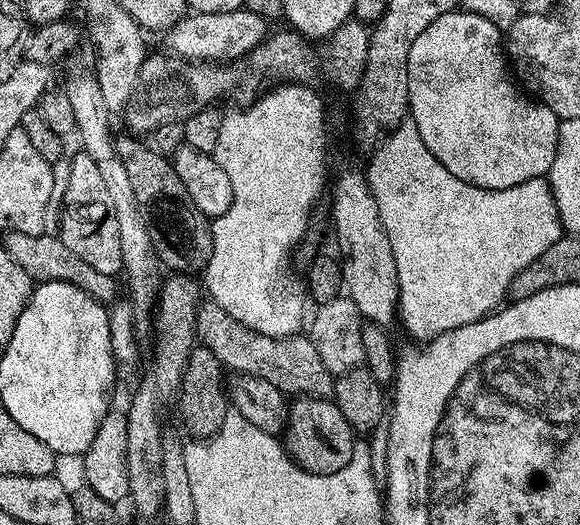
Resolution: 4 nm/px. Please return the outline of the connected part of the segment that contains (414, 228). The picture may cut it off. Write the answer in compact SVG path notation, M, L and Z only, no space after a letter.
M411 120L392 127L376 148L374 193L382 228L386 228L390 252L394 256L400 293L398 322L420 344L454 328L462 328L462 324L474 324L493 313L509 297L512 282L518 274L528 264L534 264L534 260L538 260L538 256L542 256L550 244L562 237L558 208L547 177L526 180L526 184L501 190L466 184L458 180L454 172L446 172L446 168L442 168L430 148L422 144L418 128Z

